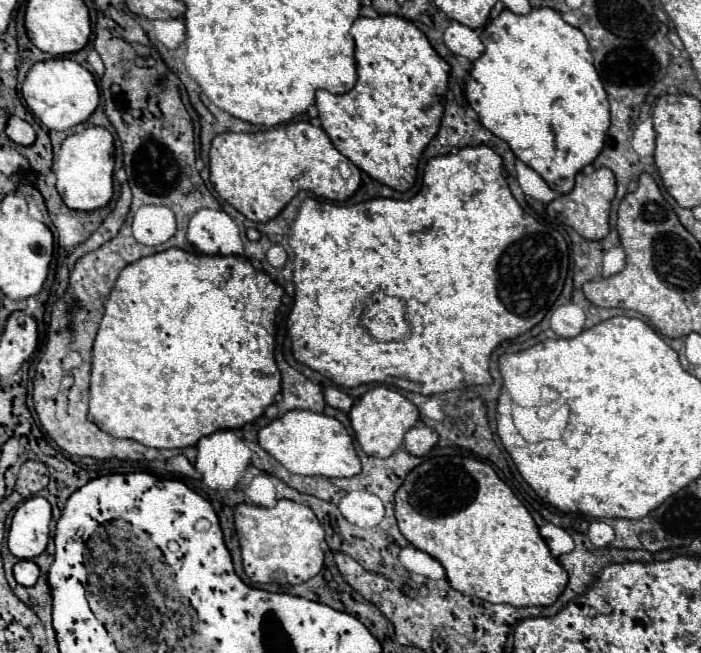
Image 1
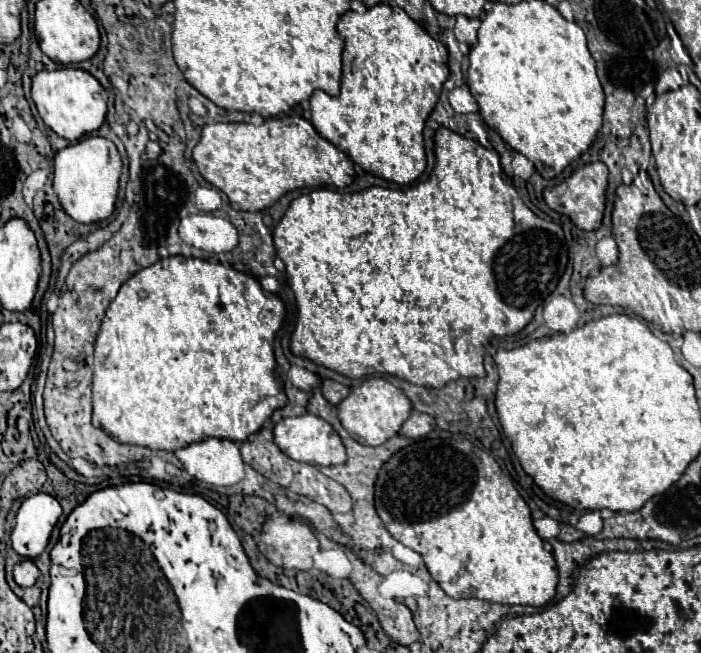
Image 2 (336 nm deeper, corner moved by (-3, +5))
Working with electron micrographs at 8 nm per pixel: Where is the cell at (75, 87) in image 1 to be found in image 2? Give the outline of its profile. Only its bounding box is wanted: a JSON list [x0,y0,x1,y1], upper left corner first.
[31,68,107,142]

